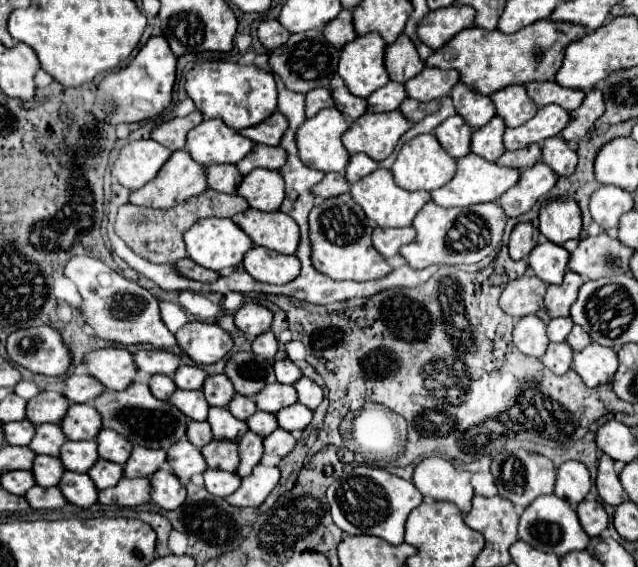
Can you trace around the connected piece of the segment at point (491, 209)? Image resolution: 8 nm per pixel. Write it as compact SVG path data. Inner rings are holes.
M426 202L414 218L416 240L400 248L400 254L412 268L426 268L430 264L476 264L492 254L504 234L504 210L498 202L484 202L468 208L440 208L438 204Z

